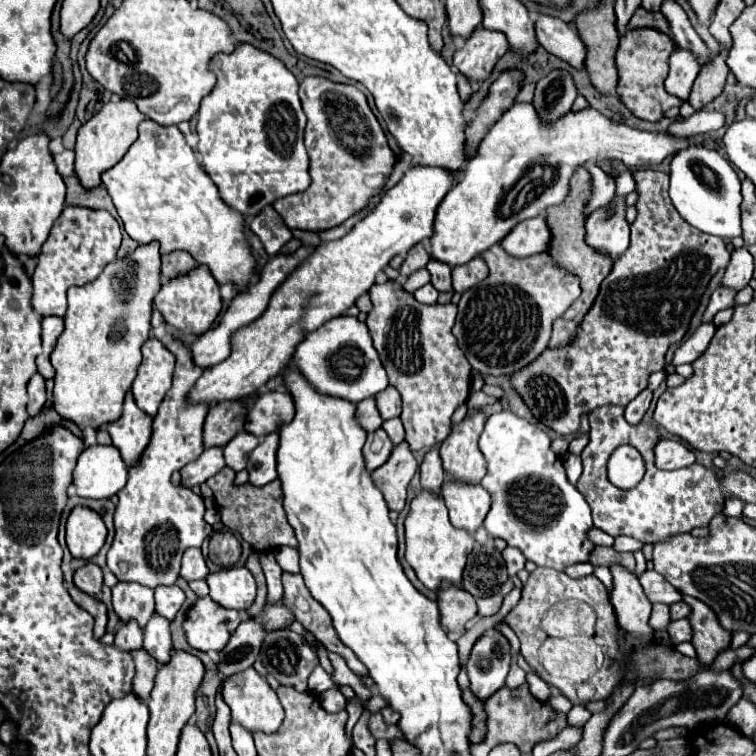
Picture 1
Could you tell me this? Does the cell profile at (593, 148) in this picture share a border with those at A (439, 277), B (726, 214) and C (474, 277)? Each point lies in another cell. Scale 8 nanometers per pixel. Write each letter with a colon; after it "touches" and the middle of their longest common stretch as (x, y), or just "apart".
A: touches (440, 262)
B: touches (695, 144)
C: touches (465, 263)

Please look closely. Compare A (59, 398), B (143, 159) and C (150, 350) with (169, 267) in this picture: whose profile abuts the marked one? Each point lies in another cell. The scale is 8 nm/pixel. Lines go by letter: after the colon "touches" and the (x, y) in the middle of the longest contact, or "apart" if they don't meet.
A: touches (158, 269)
B: touches (186, 253)
C: apart

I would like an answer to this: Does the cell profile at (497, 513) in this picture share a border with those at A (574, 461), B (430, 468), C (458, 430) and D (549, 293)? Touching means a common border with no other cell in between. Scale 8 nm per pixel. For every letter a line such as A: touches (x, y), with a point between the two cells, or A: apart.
A: touches (566, 474)
B: apart
C: touches (481, 451)
D: touches (499, 375)

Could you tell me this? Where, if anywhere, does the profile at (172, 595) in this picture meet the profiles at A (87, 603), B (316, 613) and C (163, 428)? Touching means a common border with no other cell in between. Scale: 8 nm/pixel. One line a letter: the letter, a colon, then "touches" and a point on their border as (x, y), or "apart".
A: apart
B: apart
C: touches (164, 585)

